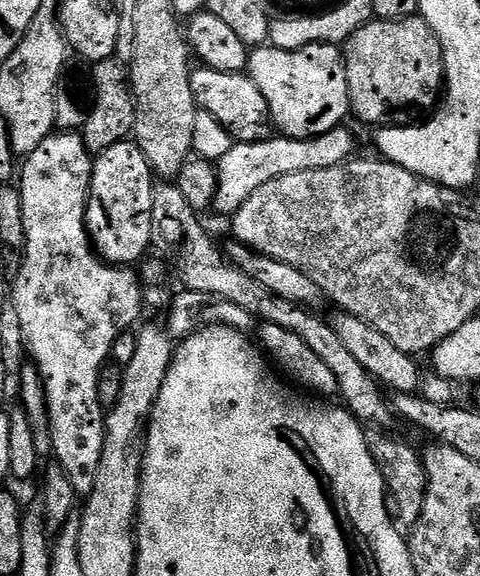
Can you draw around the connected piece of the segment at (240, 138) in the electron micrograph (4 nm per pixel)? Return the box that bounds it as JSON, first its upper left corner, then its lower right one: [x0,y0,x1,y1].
[191,67,273,145]

